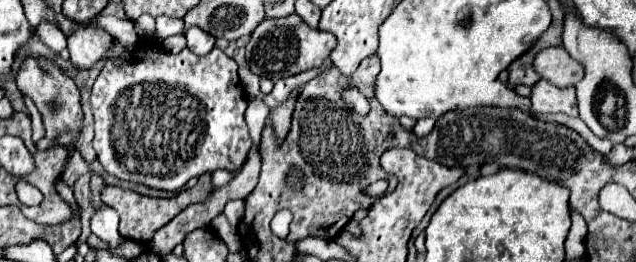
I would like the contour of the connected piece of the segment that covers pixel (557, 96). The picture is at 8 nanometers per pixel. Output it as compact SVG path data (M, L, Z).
M541 80L535 84L533 94L531 94L531 110L535 112L563 112L569 116L579 116L577 114L577 100L575 100L575 88L557 88L547 80Z

